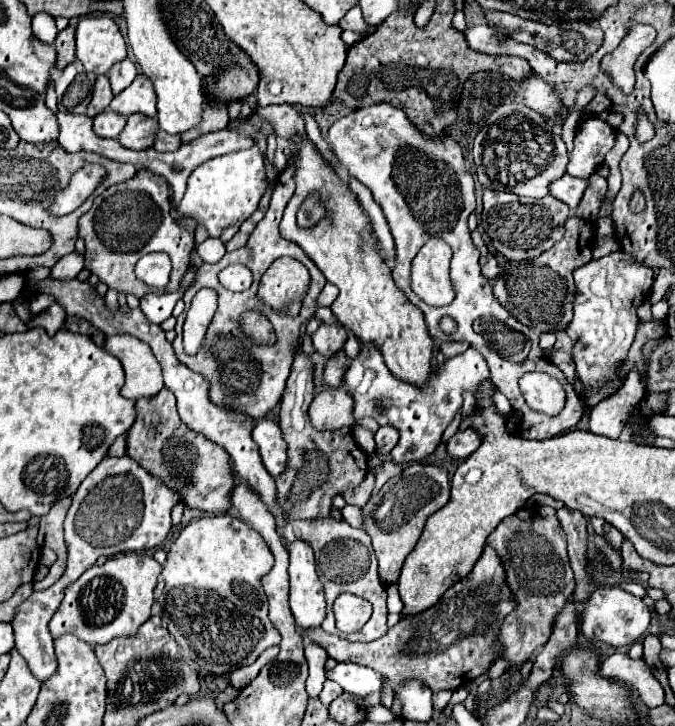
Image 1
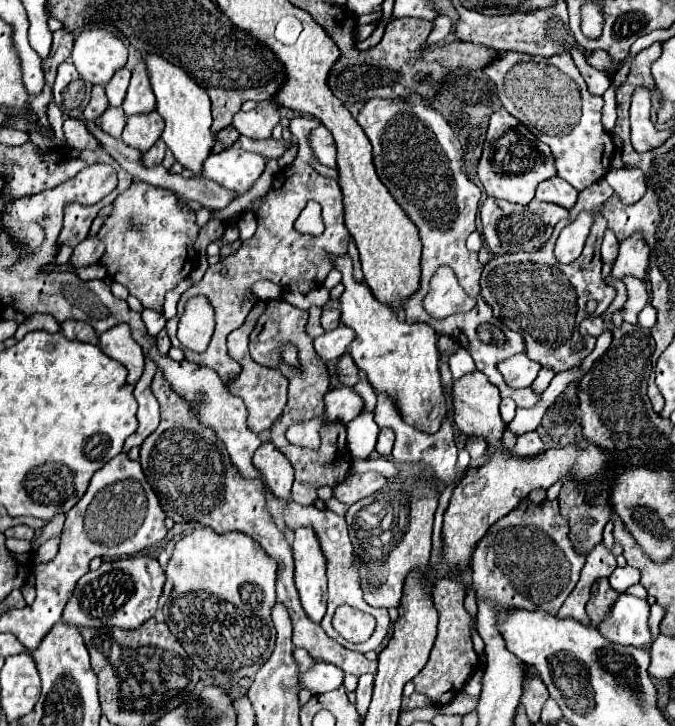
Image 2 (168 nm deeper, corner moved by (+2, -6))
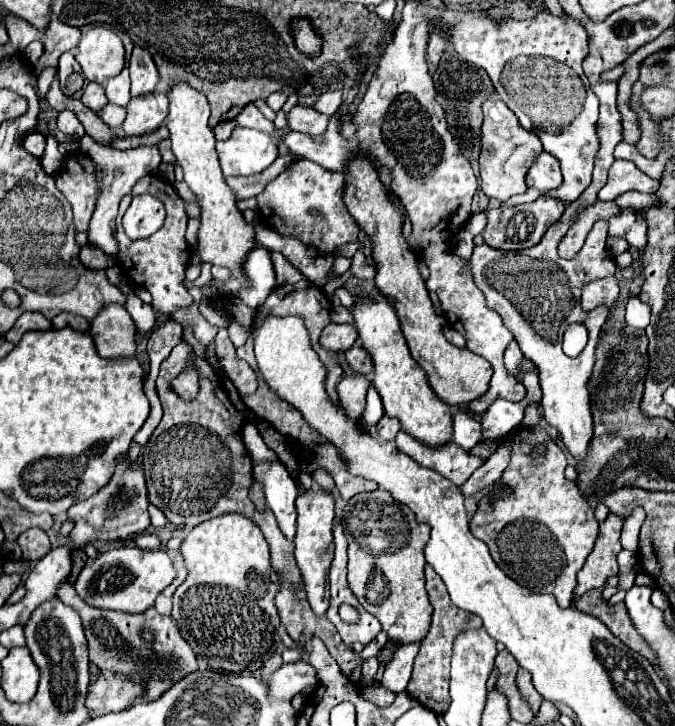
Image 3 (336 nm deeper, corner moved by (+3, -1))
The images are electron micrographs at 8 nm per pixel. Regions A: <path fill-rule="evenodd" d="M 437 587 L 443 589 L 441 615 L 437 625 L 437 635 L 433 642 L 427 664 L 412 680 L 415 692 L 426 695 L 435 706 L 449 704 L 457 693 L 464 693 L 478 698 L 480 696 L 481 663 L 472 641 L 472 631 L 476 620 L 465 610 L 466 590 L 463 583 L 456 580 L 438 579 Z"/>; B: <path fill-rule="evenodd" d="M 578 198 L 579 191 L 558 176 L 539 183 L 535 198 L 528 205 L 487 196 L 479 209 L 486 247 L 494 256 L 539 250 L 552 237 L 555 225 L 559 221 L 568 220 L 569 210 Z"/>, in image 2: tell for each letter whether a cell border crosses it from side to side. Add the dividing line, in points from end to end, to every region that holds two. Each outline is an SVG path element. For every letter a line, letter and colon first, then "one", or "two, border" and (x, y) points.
A: two, border (480, 669), (464, 683), (462, 690)
B: two, border (534, 200), (554, 202), (568, 210)

